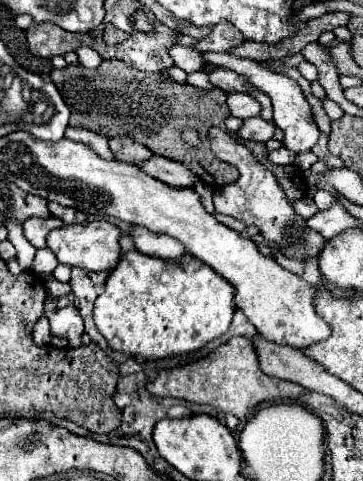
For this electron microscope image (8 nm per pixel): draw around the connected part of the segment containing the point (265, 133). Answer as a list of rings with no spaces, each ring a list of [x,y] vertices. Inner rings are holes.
[[[260,116],[244,120],[242,128],[238,130],[238,136],[244,140],[254,140],[254,142],[266,142],[274,134],[274,126],[264,122]]]

